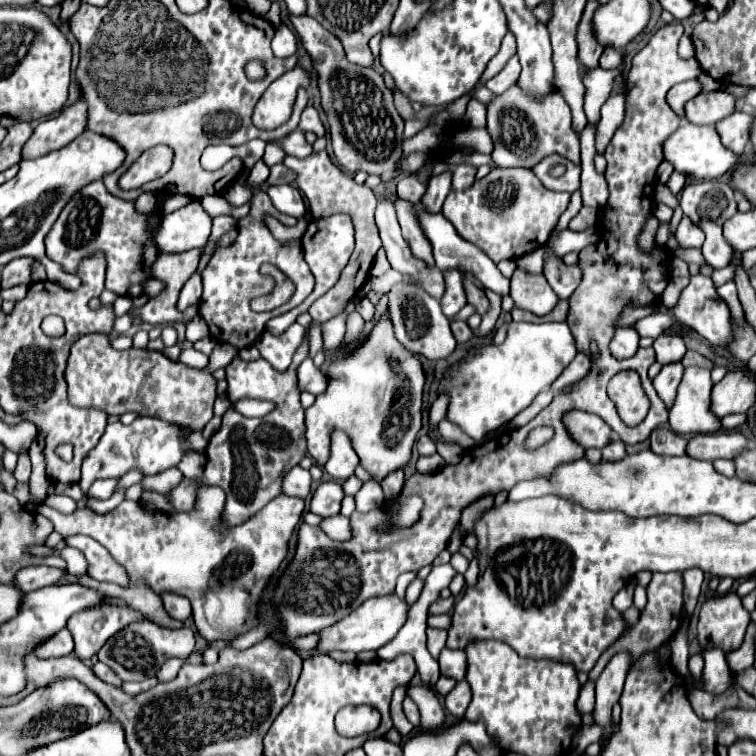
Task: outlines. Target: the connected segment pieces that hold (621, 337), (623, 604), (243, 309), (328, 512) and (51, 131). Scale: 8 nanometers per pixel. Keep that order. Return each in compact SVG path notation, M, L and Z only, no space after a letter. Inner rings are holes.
M622 327L616 329L612 341L610 341L610 355L620 355L620 359L628 359L638 349L638 333L634 327Z
M626 585L624 589L620 589L620 593L616 593L616 597L614 597L614 609L622 613L628 607L632 607L632 595L634 595L634 587L632 585Z
M266 193L254 195L252 197L252 209L248 213L246 219L238 221L238 237L236 243L215 251L210 259L210 263L206 265L206 269L202 271L202 283L204 283L204 293L202 293L202 301L200 301L200 315L204 317L204 321L210 327L210 335L216 341L224 341L234 345L236 349L254 345L254 341L262 335L266 323L272 317L278 317L290 309L294 309L296 305L300 305L314 289L314 277L308 269L308 263L304 261L304 251L288 251L288 247L278 241L276 237L272 237L264 217L276 217L282 225L296 225L296 219L290 215L282 215L280 211L274 209L270 197ZM262 263L274 263L278 265L294 283L296 283L296 293L292 295L292 299L268 313L254 313L250 309L250 301L264 295L264 283L268 283L268 277L264 277L260 273L260 265Z
M334 481L322 483L322 485L314 491L314 497L312 497L312 501L310 501L310 511L316 513L316 515L320 515L320 517L338 515L338 513L340 513L342 497L344 497L342 485L334 483Z
M84 97L60 111L58 117L46 119L34 129L32 139L24 147L24 159L36 159L46 153L66 147L72 139L84 133L88 123L88 105Z

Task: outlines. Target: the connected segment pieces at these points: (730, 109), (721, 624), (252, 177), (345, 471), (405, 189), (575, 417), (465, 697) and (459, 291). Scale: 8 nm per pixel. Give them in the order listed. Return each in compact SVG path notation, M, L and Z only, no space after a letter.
M720 89L712 93L700 93L686 103L686 117L696 125L714 125L736 111L736 99Z
M730 591L724 595L712 593L704 597L698 621L698 641L702 649L722 649L732 653L740 649L750 615L742 607L740 597Z
M258 161L258 163L254 165L254 169L252 169L250 175L248 175L248 183L252 185L254 193L260 193L260 191L262 191L260 187L262 187L262 183L266 183L268 173L270 173L270 169L268 169L268 165L266 165L264 161Z
M334 433L332 435L332 453L324 469L328 475L332 475L336 481L346 481L358 465L358 457L344 433Z
M408 175L398 181L398 197L400 199L418 203L422 199L422 195L424 195L424 185L420 185L420 181L416 181L416 175Z
M572 411L564 417L564 423L568 425L568 431L572 433L572 437L584 447L596 447L602 449L612 441L612 429L596 415L592 413L580 413L580 411Z
M460 681L460 683L444 697L444 705L446 705L446 709L448 709L454 717L462 719L464 713L466 713L466 709L468 709L468 705L470 705L470 697L472 697L470 685L468 685L466 681Z
M442 271L444 273L444 295L440 299L442 305L442 313L452 319L464 305L466 305L466 297L464 297L464 287L460 285L460 273L458 271Z

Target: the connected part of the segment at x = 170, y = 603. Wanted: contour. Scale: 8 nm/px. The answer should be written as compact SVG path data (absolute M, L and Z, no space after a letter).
M162 593L162 595L164 595L164 597L162 597L164 609L166 609L172 617L176 617L176 619L180 619L180 621L184 621L184 619L190 617L190 601L188 601L186 597L180 597L180 595L176 595L176 593Z

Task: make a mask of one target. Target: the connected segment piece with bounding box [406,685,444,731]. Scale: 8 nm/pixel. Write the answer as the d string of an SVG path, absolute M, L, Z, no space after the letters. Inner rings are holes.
M416 685L416 687L408 687L406 693L418 705L418 709L422 713L422 729L428 731L428 729L442 727L442 723L444 723L444 711L442 711L440 699L438 699L438 695L436 695L434 689Z

